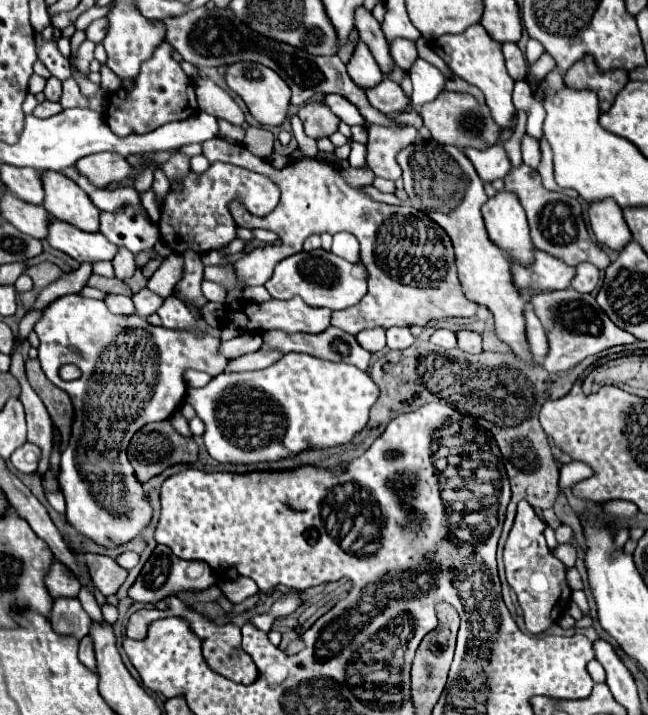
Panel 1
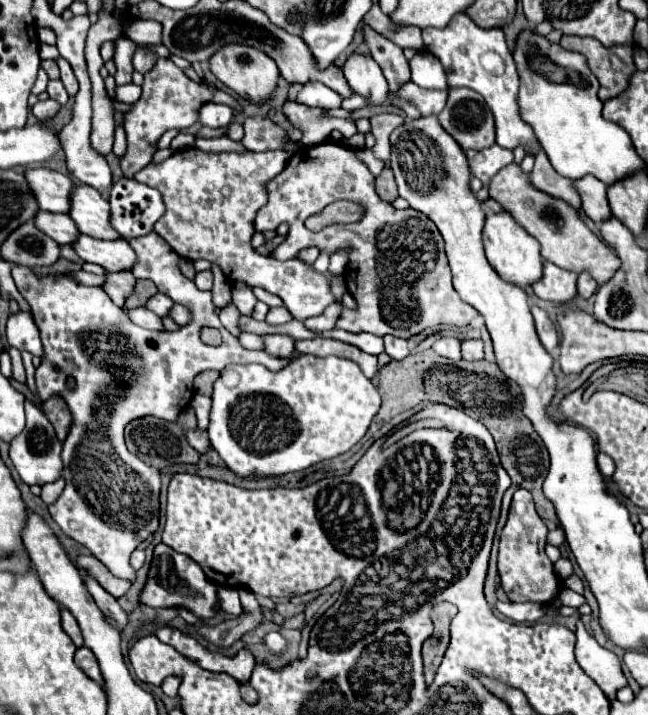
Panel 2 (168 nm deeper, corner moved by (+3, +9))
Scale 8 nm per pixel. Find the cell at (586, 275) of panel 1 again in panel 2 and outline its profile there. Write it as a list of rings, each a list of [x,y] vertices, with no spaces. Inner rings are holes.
[[[583,270],[579,274],[579,280],[577,280],[577,292],[581,298],[589,298],[593,292],[597,290],[597,282],[593,276],[589,276],[587,270]]]

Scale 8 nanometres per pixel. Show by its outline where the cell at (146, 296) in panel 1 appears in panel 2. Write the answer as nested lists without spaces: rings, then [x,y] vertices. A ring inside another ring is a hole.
[[[157,292],[155,296],[151,296],[147,300],[147,304],[145,304],[145,308],[149,308],[151,312],[155,312],[157,316],[167,316],[167,312],[169,312],[171,306],[173,306],[173,300],[169,296],[161,294],[161,292]]]

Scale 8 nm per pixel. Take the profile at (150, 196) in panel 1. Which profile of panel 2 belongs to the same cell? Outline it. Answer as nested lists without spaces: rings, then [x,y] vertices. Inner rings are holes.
[[[157,58],[153,68],[145,72],[143,92],[137,102],[131,104],[131,110],[123,114],[123,128],[127,132],[127,154],[121,158],[121,170],[125,178],[133,178],[139,170],[143,170],[155,152],[155,142],[161,138],[163,132],[177,128],[189,128],[197,120],[197,112],[201,104],[207,102],[223,102],[227,106],[233,106],[233,110],[239,108],[237,100],[231,98],[227,92],[213,92],[203,84],[197,84],[185,76],[181,68],[177,68],[169,58]]]

